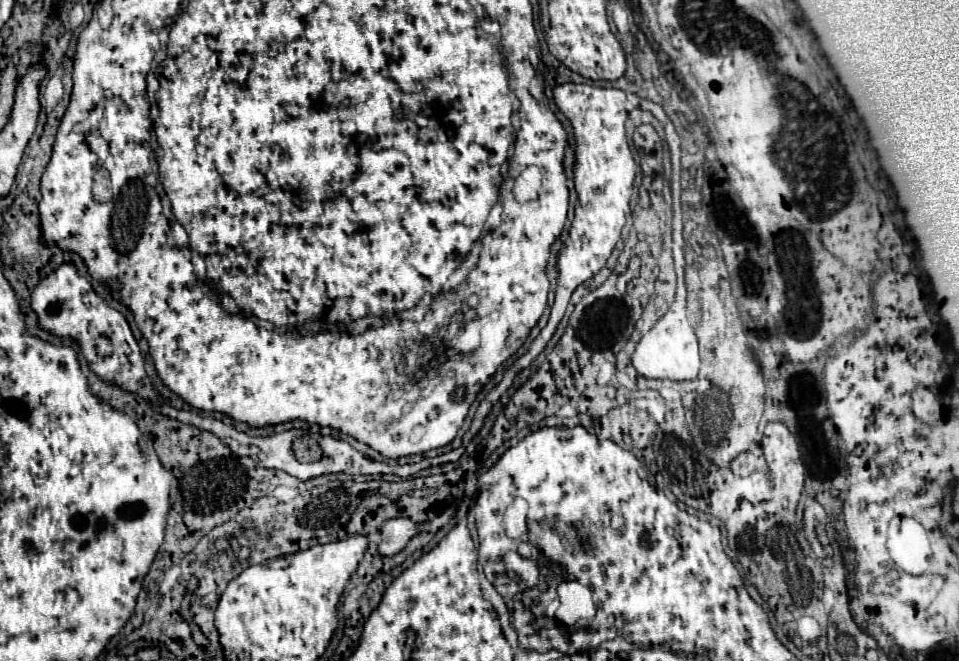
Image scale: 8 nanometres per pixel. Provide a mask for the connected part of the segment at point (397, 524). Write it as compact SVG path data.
M404 517L386 521L382 527L382 541L378 549L380 555L392 557L398 551L402 551L408 545L408 541L412 539L412 535L420 531L420 527L422 527L420 523L414 523L412 519L404 519Z

